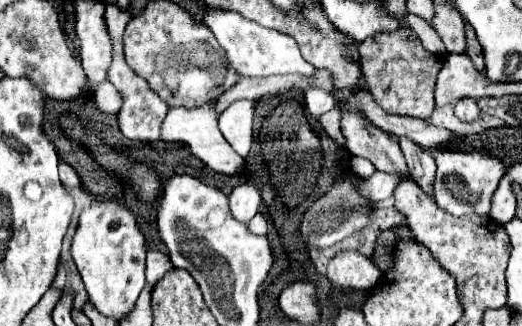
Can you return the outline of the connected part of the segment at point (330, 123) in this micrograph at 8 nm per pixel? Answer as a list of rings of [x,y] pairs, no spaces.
[[[334,107],[332,111],[328,111],[328,113],[324,113],[322,117],[318,117],[318,123],[320,123],[320,127],[324,129],[324,133],[326,133],[338,147],[344,147],[344,145],[346,145],[346,137],[342,135],[340,119],[342,119],[342,111],[340,111],[338,107]]]

